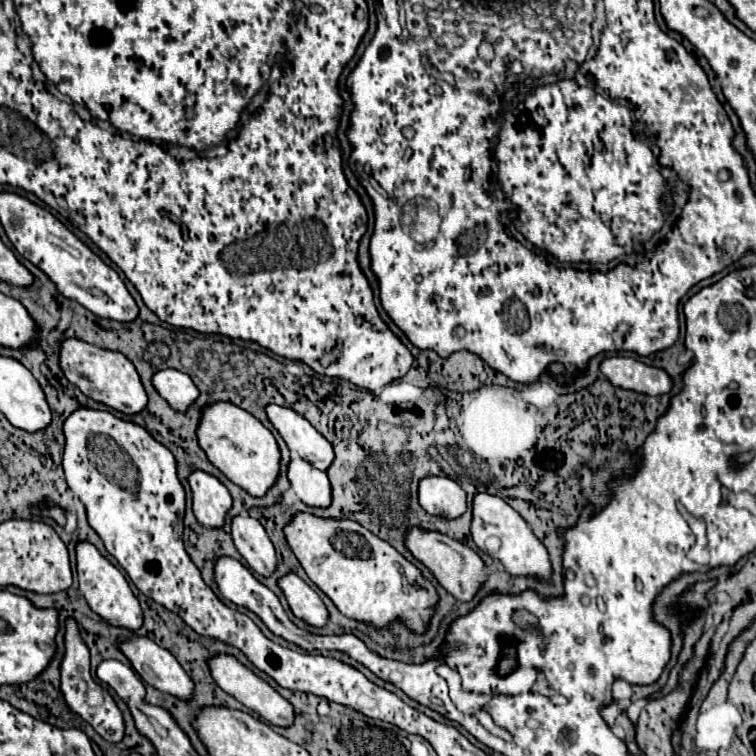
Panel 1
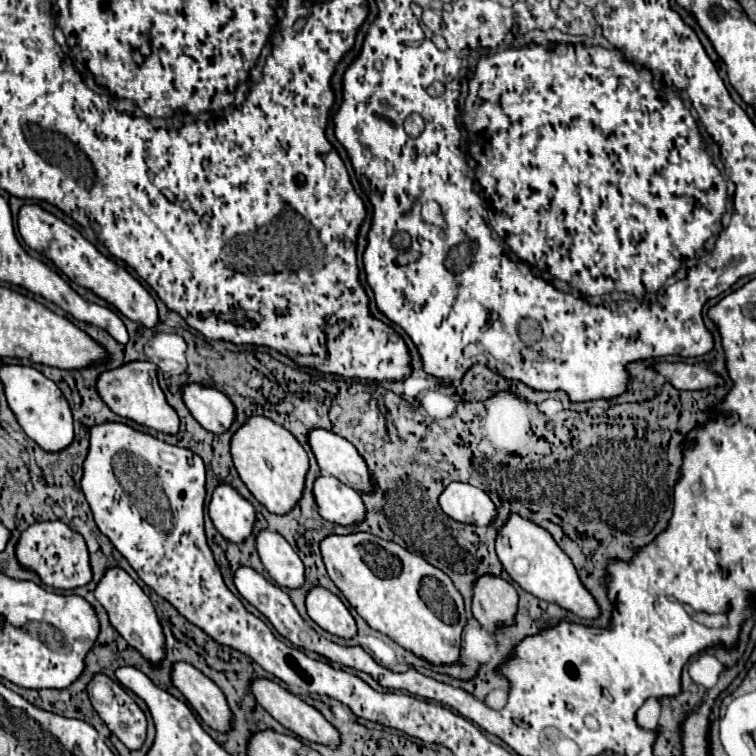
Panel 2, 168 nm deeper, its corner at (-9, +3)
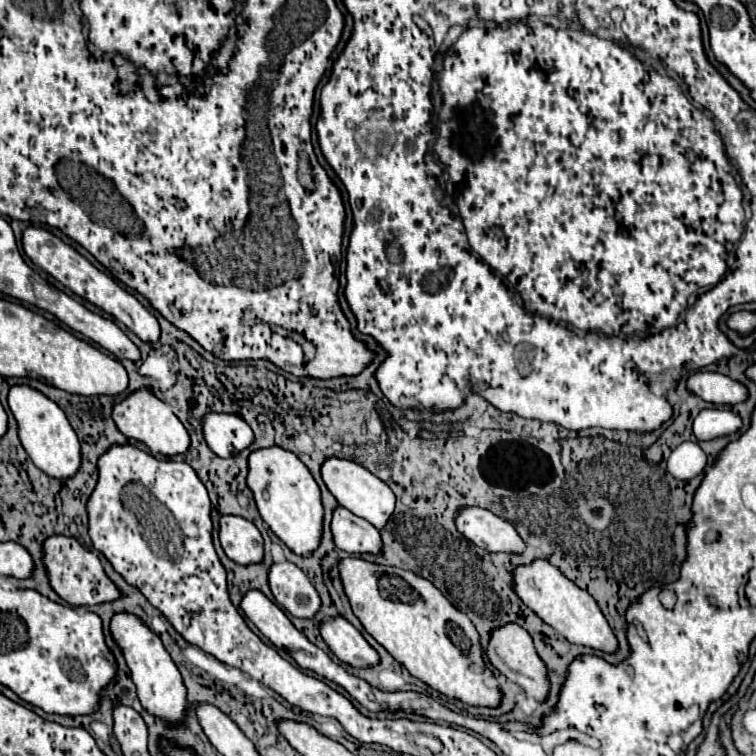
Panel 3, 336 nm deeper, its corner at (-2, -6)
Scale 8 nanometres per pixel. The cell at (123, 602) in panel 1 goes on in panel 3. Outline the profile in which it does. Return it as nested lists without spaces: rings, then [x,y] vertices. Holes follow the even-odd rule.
[[[131,612],[113,614],[109,628],[111,628],[113,640],[121,648],[125,662],[131,670],[131,678],[137,686],[137,694],[139,694],[143,708],[155,716],[161,716],[167,722],[167,726],[175,728],[183,720],[183,714],[187,708],[185,688],[183,688],[181,674],[179,674],[175,662],[171,660],[169,652],[165,650],[161,638],[139,616],[135,616]]]

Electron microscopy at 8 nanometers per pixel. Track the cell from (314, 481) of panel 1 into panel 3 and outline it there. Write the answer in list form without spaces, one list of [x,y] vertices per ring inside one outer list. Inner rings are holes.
[[[337,506],[333,510],[331,532],[333,532],[335,546],[349,554],[381,552],[379,530],[371,522],[355,516],[351,510],[343,506]]]

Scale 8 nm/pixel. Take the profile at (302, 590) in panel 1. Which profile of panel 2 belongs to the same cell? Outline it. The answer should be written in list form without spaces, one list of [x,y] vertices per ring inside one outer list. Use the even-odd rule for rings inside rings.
[[[316,587],[306,597],[306,609],[314,623],[318,623],[330,635],[352,639],[358,633],[356,621],[348,607],[328,589]]]

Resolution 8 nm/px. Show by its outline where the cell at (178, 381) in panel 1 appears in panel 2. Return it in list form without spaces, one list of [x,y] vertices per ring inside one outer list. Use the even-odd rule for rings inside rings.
[[[198,383],[186,385],[182,387],[182,397],[192,417],[210,433],[222,435],[236,419],[236,407],[232,401],[214,387]]]

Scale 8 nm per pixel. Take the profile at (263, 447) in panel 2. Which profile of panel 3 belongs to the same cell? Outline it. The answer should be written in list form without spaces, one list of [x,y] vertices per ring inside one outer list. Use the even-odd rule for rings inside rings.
[[[281,446],[253,450],[247,458],[247,486],[253,492],[261,518],[279,540],[283,540],[295,554],[311,554],[317,548],[323,522],[321,492],[297,454]]]

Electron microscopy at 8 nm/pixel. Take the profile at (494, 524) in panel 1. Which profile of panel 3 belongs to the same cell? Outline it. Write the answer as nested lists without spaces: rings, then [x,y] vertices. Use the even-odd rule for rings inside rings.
[[[537,558],[531,564],[517,566],[513,570],[513,590],[527,608],[531,608],[543,622],[553,626],[569,642],[583,644],[595,650],[617,650],[617,638],[609,628],[605,616],[601,614],[597,602],[575,582],[571,582],[557,566],[549,564],[549,560]]]

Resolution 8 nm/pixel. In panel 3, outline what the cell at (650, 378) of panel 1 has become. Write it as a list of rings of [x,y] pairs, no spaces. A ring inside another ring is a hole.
[[[695,372],[687,378],[687,390],[705,402],[713,404],[737,404],[747,398],[747,390],[717,372]]]

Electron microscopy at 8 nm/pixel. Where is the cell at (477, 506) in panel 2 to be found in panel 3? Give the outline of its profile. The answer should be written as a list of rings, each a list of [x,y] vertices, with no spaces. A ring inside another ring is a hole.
[[[459,508],[455,526],[467,540],[489,552],[521,552],[525,548],[515,528],[507,520],[491,514],[485,508]]]

